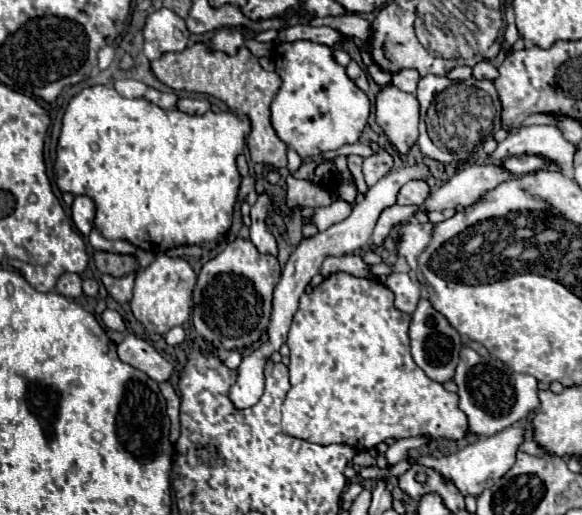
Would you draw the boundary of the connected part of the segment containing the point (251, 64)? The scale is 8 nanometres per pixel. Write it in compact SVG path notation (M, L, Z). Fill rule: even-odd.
M196 43L190 49L184 49L180 53L164 53L160 59L152 61L154 75L168 87L176 91L192 91L192 93L204 93L212 95L220 101L224 101L230 109L242 111L250 117L252 133L248 137L248 149L254 163L270 165L274 169L286 167L286 149L284 141L278 139L272 121L270 121L270 103L274 95L280 89L280 77L276 73L264 71L258 63L258 59L246 49L240 47L236 55L226 55L220 51L208 51L204 43Z

